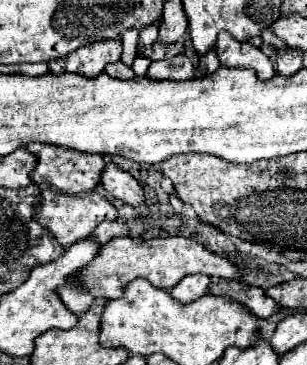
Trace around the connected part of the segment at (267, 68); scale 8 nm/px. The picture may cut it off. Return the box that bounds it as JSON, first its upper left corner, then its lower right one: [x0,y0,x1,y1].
[215,31,275,79]

